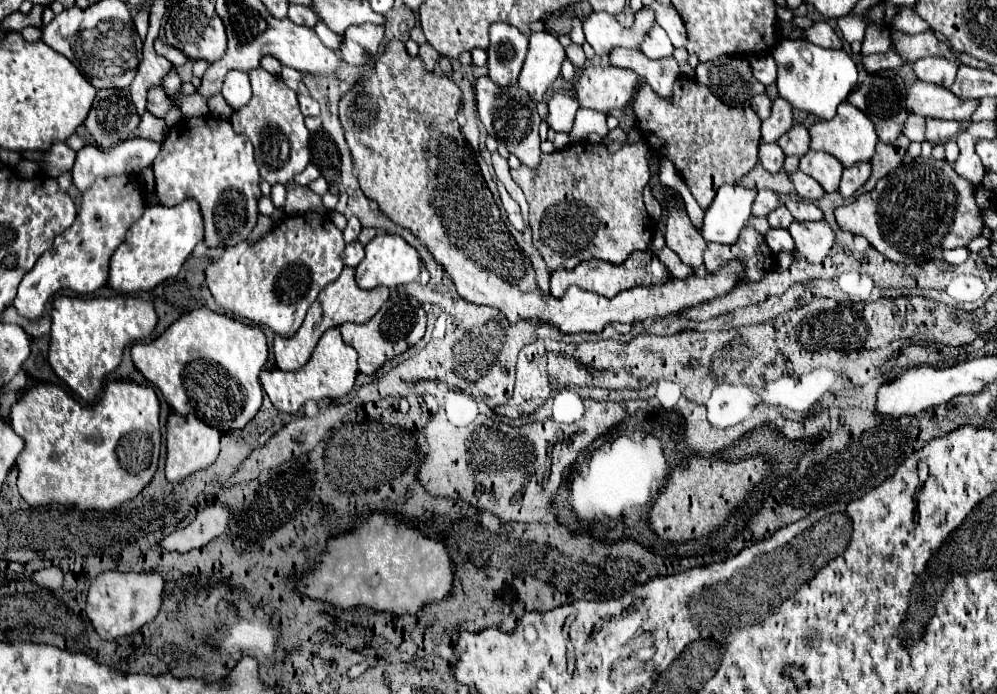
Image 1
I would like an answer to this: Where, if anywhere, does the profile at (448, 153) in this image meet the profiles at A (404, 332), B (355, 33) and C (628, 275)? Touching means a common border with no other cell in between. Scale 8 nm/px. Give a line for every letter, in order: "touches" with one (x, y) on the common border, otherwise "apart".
A: apart
B: touches (376, 56)
C: touches (607, 296)

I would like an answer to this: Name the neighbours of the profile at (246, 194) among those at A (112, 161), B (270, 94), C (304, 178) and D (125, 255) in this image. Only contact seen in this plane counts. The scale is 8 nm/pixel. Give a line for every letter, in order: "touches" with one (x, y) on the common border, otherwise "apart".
A: touches (157, 153)
B: touches (251, 144)
C: apart
D: touches (199, 208)

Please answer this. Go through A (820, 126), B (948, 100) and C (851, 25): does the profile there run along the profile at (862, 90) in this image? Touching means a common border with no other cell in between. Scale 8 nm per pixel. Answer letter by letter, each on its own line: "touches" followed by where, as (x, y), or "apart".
A: touches (866, 115)
B: touches (902, 101)
C: apart

